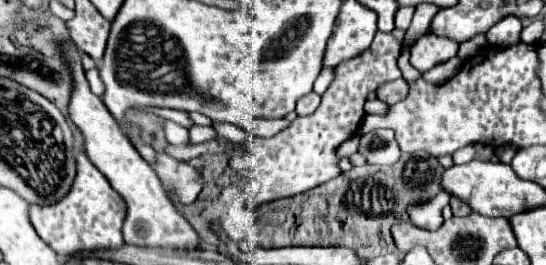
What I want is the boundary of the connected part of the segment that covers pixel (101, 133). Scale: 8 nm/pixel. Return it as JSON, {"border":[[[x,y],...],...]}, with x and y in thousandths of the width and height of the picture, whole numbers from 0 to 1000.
{"border":[[[128,162],[117,185],[117,208],[125,223],[125,245],[132,260],[136,291],[136,343],[128,374],[128,449],[147,479],[158,540],[158,585],[176,623],[176,638],[201,683],[201,698],[223,736],[223,751],[234,774],[234,811],[223,857],[227,909],[253,932],[308,932],[308,940],[363,940],[366,894],[355,879],[355,857],[326,804],[326,789],[315,774],[308,728],[293,698],[293,675],[286,668],[282,638],[256,592],[249,555],[238,540],[238,525],[227,509],[223,479],[216,479],[205,426],[194,411],[183,366],[176,366],[161,306],[154,291],[154,260],[147,245],[147,200],[136,162]]]}

